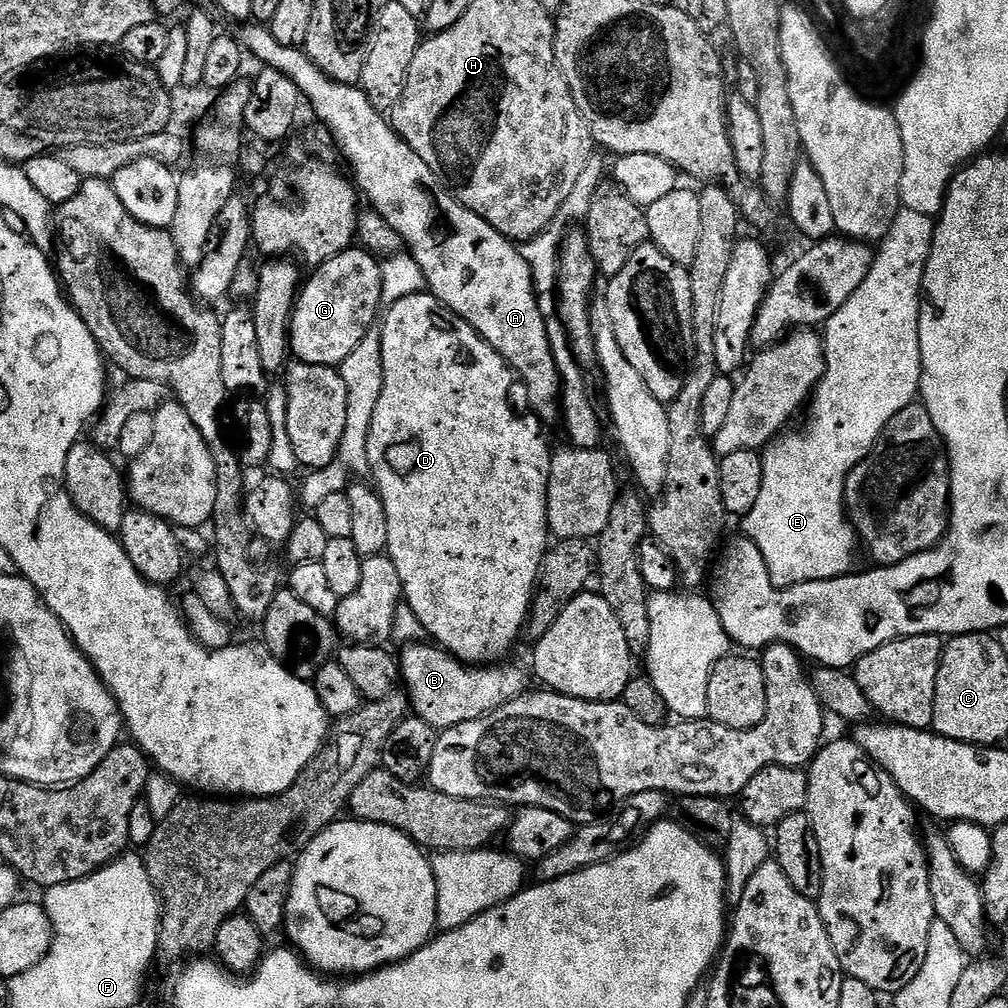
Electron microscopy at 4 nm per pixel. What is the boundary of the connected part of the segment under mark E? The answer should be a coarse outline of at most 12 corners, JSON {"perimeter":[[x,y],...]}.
{"perimeter":[[901,207],[823,325],[742,532],[776,588],[853,571],[844,487],[917,399],[933,217]]}

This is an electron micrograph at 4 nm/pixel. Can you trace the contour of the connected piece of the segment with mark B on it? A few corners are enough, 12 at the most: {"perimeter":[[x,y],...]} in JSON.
{"perimeter":[[432,642],[398,656],[411,711],[437,730],[526,691],[524,672],[468,667]]}

